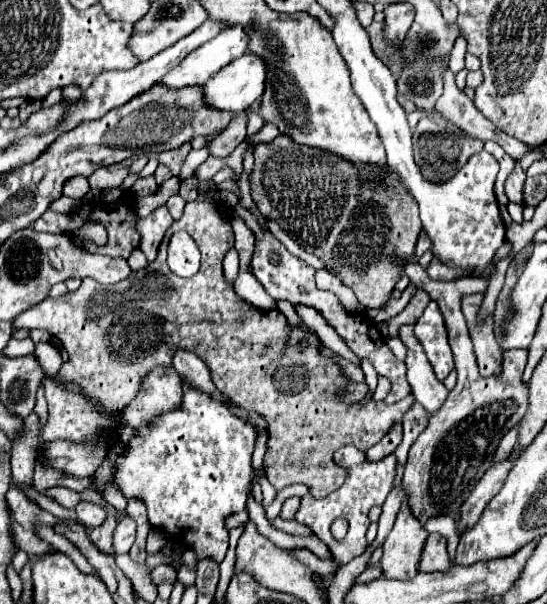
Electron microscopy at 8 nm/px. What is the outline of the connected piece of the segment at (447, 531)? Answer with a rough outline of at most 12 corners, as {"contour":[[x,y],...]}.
{"contour":[[434,516],[424,524],[430,533],[446,538],[454,562],[459,537],[453,518]]}

